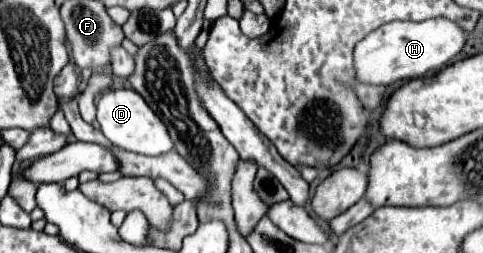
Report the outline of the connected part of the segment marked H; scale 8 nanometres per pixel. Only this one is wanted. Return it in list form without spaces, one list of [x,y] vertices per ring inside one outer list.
[[[449,19],[385,23],[355,45],[355,81],[367,85],[391,85],[395,81],[417,79],[425,77],[427,73],[437,73],[463,49],[465,39],[467,33]]]

